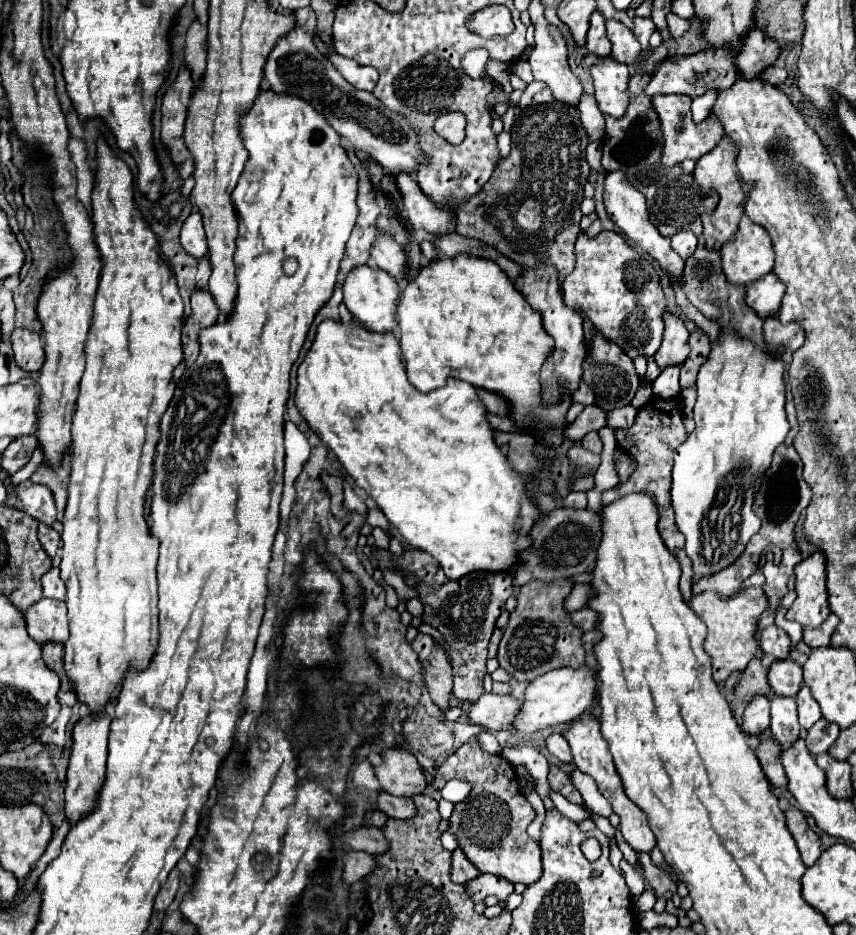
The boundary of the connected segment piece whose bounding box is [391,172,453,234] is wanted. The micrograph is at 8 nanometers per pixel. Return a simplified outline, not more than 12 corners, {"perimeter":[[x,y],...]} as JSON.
{"perimeter":[[391,174],[409,224],[449,234],[453,216],[437,208],[411,174]]}

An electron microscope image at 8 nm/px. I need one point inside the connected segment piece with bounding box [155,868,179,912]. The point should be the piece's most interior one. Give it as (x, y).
(167, 893)

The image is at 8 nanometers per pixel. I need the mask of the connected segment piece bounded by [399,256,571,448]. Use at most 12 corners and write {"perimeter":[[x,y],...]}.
{"perimeter":[[439,258],[399,302],[419,392],[501,394],[559,448],[571,394],[541,398],[541,314],[491,260]]}

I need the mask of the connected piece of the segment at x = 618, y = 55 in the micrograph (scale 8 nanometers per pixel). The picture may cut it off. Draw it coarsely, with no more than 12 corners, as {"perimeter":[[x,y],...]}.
{"perimeter":[[607,20],[611,56],[633,64],[641,56],[637,38],[625,24]]}

